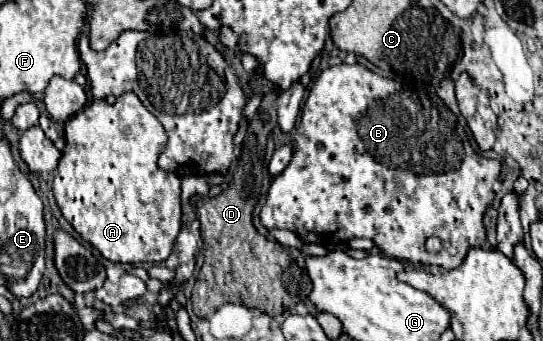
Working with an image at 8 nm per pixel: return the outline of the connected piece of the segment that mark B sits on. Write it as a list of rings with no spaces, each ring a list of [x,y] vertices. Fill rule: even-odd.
[[[340,64],[340,66],[326,68],[318,76],[314,86],[310,88],[308,98],[306,98],[304,108],[302,108],[300,124],[298,124],[298,128],[294,132],[294,156],[292,156],[290,164],[284,168],[284,172],[274,178],[274,182],[270,186],[270,192],[268,192],[268,200],[260,210],[260,222],[266,228],[292,230],[292,232],[296,232],[300,236],[300,240],[304,240],[308,244],[312,244],[312,242],[322,244],[328,250],[334,250],[342,240],[370,238],[370,240],[374,240],[376,248],[382,254],[390,256],[390,258],[410,262],[414,266],[418,266],[418,264],[420,266],[440,266],[444,270],[450,270],[450,268],[456,268],[466,258],[466,252],[470,248],[474,248],[474,246],[484,248],[486,246],[486,234],[484,234],[482,216],[484,216],[486,208],[494,200],[492,184],[498,180],[498,176],[500,176],[500,162],[484,158],[472,148],[464,128],[458,126],[458,118],[452,114],[450,108],[446,108],[446,104],[440,98],[432,98],[426,92],[416,92],[416,90],[412,90],[408,86],[402,86],[400,82],[396,82],[392,78],[378,76],[372,70],[368,70],[366,66],[362,66],[362,64],[352,64],[352,66]],[[430,236],[440,238],[440,242],[442,242],[440,252],[426,250],[426,240]]]

